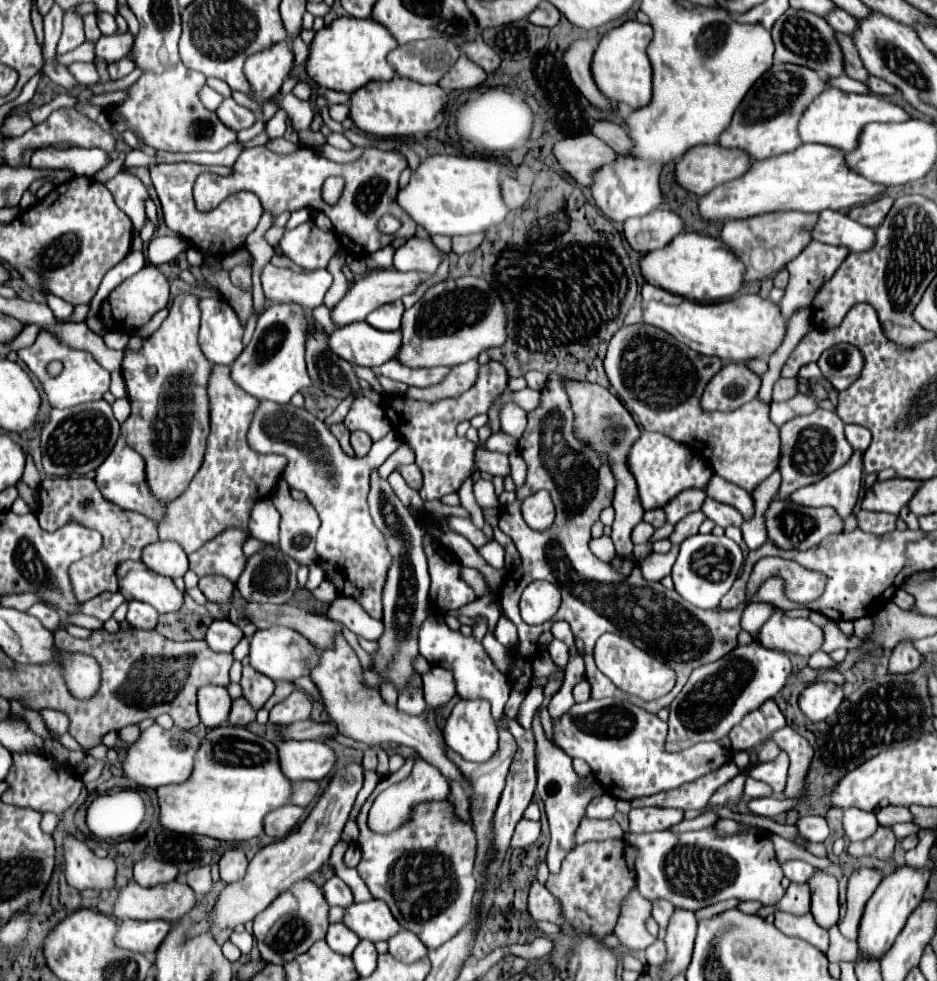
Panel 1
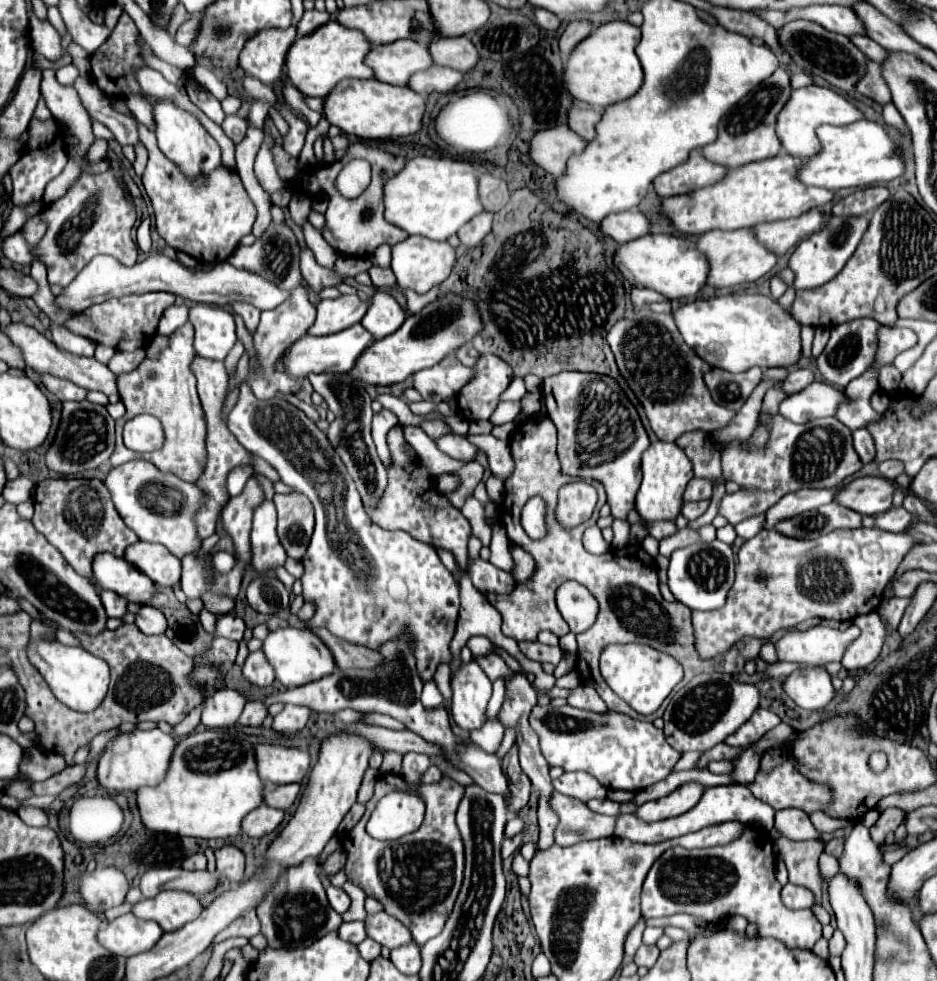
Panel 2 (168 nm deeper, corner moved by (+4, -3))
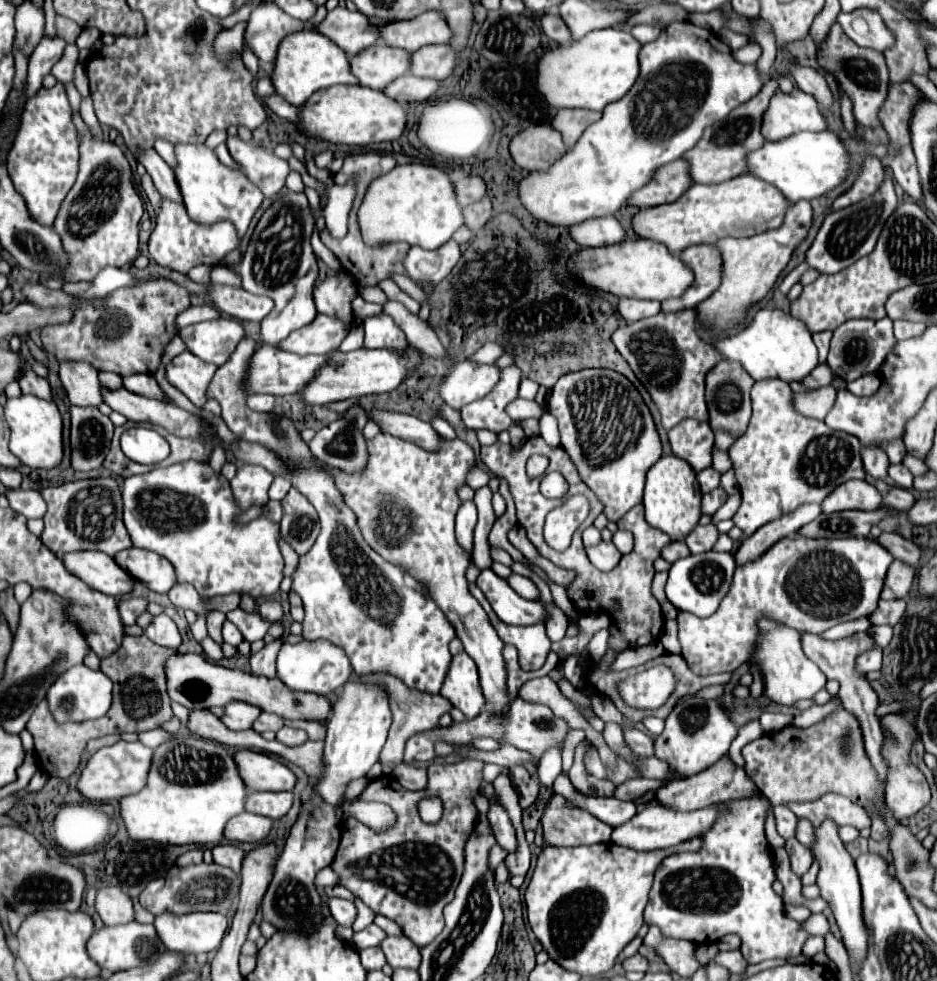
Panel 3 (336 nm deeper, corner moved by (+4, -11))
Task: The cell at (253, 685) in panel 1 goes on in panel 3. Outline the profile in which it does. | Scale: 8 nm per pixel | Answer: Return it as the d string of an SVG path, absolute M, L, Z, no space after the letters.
M273 640L273 642L265 644L263 650L259 650L257 654L251 656L253 674L265 676L265 678L275 678L275 660L277 660L277 652L279 652L281 644L283 644L281 640Z

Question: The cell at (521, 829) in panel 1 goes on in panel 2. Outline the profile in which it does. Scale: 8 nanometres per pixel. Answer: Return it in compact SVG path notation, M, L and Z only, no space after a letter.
M517 834L513 838L504 839L501 848L502 858L506 859L515 854L521 848L521 844L523 844L523 834Z

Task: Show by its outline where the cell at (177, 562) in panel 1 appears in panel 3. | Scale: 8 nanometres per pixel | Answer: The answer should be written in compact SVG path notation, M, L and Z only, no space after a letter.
M133 546L133 548L121 550L113 560L127 574L131 574L135 580L141 580L153 592L167 594L175 586L175 570L171 562L167 562L159 554L153 554L151 550Z

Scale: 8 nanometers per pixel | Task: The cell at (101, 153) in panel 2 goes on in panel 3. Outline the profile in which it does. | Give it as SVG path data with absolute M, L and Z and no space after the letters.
M91 94L87 96L87 98L83 98L81 100L81 116L83 116L83 120L87 122L87 126L91 128L91 132L97 136L97 138L103 138L103 134L101 134L101 126L99 126L99 122L97 122L97 118L95 118L95 112L93 112L93 102L91 102Z

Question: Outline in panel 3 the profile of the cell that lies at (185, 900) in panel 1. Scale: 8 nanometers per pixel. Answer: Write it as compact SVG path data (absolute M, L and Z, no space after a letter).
M193 912L193 914L161 914L155 918L155 928L167 950L187 954L215 952L225 936L227 918L217 912Z

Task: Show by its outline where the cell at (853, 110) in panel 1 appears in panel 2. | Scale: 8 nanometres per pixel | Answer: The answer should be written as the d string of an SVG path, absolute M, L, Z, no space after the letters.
M807 86L807 88L793 90L789 102L779 112L777 134L779 134L779 140L781 140L783 150L787 154L801 156L801 158L811 158L813 154L819 154L819 150L821 150L819 138L815 134L815 130L819 126L823 126L823 124L845 126L845 124L851 124L851 122L857 122L857 120L863 120L863 118L865 118L865 114L859 108L855 108L839 92L835 92L831 88L823 88L823 86Z

